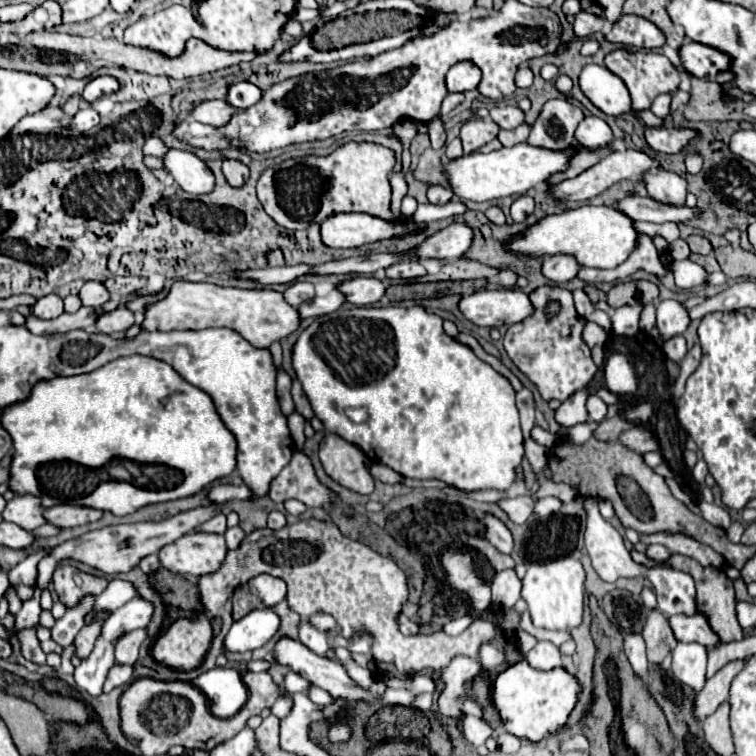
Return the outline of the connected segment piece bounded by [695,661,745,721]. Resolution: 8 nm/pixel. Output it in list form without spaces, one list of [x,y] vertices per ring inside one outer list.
[[[731,661],[731,663],[727,663],[721,671],[715,673],[715,677],[711,677],[705,683],[703,691],[697,693],[697,699],[695,699],[695,715],[697,715],[699,721],[703,717],[711,715],[729,697],[731,681],[739,673],[739,669],[743,669],[743,665],[745,665],[745,661]]]

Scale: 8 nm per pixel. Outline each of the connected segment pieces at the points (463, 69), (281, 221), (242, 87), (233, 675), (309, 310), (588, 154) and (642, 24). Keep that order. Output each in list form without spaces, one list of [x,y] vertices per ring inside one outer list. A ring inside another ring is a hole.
[[[461,61],[455,63],[449,73],[447,73],[447,89],[451,93],[465,93],[471,91],[479,85],[481,81],[481,71],[475,63],[471,61]]]
[[[347,143],[327,157],[295,157],[285,161],[277,169],[265,169],[257,183],[257,197],[265,207],[267,215],[277,225],[291,231],[305,229],[311,223],[321,223],[323,219],[345,211],[369,213],[375,217],[383,217],[385,221],[409,221],[409,217],[405,217],[403,213],[395,215],[391,211],[391,187],[387,175],[391,173],[393,165],[395,165],[395,155],[387,147],[375,143]]]
[[[241,81],[241,83],[233,83],[227,91],[225,101],[235,107],[235,109],[247,109],[251,105],[255,105],[261,99],[261,89],[255,87],[253,83]]]
[[[215,667],[191,681],[209,701],[209,709],[217,717],[233,717],[249,697],[241,675],[229,667]]]
[[[333,289],[329,295],[325,297],[315,297],[313,301],[309,303],[303,303],[299,307],[299,315],[303,319],[307,317],[321,317],[321,315],[327,315],[327,313],[333,313],[335,309],[343,307],[347,303],[347,299],[343,297],[343,293],[339,293],[339,289]]]
[[[579,151],[579,153],[575,155],[573,165],[569,165],[569,169],[567,169],[567,171],[563,171],[563,173],[553,175],[551,183],[557,183],[557,181],[567,179],[567,177],[575,177],[577,173],[581,173],[583,169],[591,167],[591,165],[593,165],[593,163],[597,163],[597,161],[599,161],[599,153],[593,153],[593,151]]]
[[[621,15],[621,19],[613,25],[613,31],[605,35],[611,43],[657,49],[665,45],[663,33],[659,33],[657,25],[651,25],[645,17],[639,15]]]

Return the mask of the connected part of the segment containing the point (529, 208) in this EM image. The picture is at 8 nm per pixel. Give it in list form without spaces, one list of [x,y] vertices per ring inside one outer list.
[[[527,195],[519,197],[517,201],[513,201],[513,205],[511,205],[511,217],[513,217],[513,221],[515,223],[523,223],[533,213],[533,205],[535,205],[533,199],[527,197]]]

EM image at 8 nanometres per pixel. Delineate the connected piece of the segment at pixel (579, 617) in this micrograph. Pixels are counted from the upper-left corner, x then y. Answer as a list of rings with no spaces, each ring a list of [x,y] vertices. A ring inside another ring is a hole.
[[[561,557],[549,563],[531,563],[523,579],[521,597],[527,601],[531,619],[537,627],[571,631],[583,621],[583,601],[585,601],[585,579],[587,573],[579,559]]]

